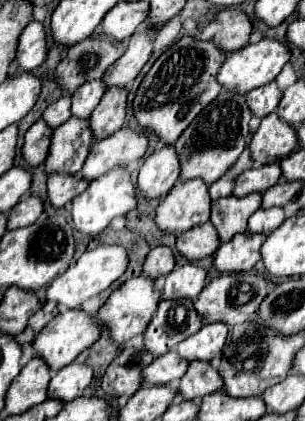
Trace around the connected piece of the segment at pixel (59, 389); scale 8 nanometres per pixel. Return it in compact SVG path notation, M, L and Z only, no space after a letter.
M72 362L72 364L68 364L68 366L64 366L52 374L48 396L58 398L62 402L74 400L74 398L82 396L84 388L90 386L92 376L94 376L92 366Z

